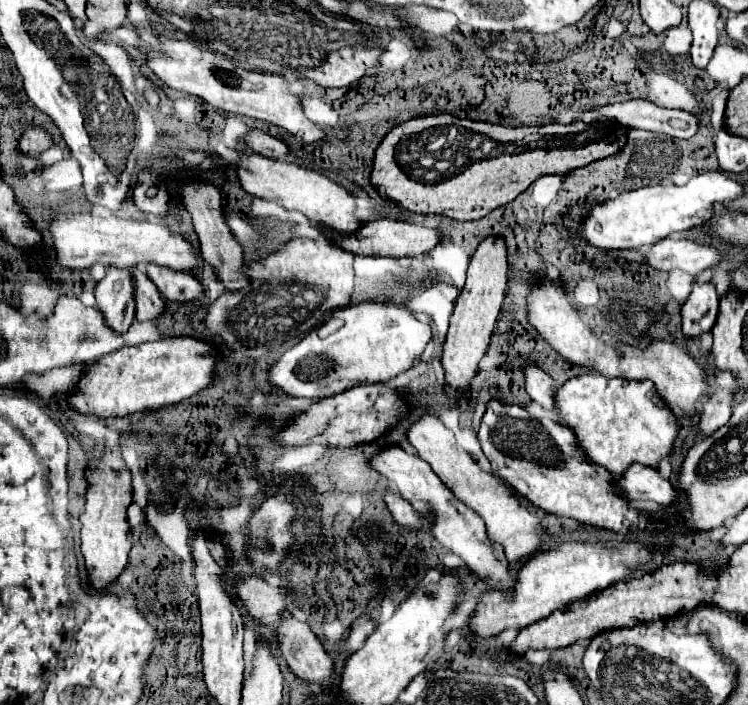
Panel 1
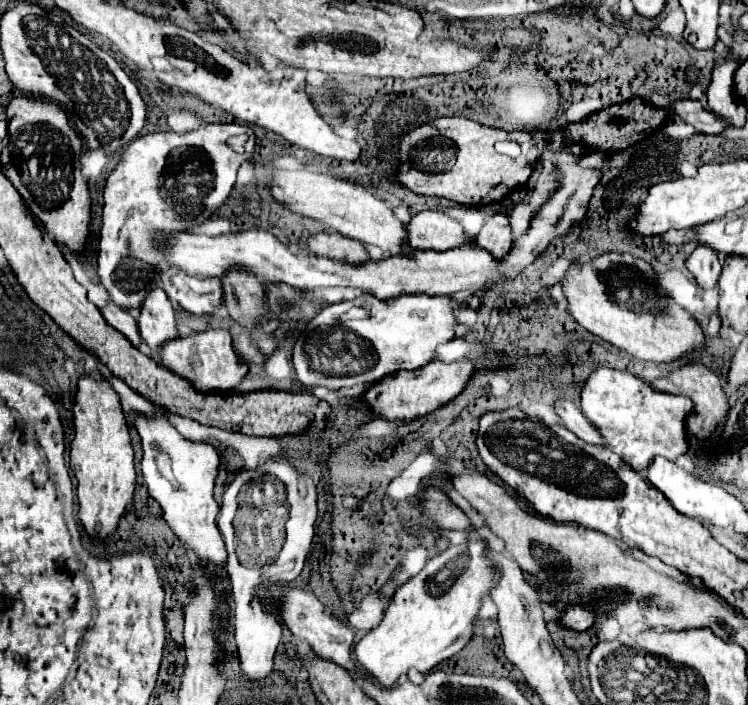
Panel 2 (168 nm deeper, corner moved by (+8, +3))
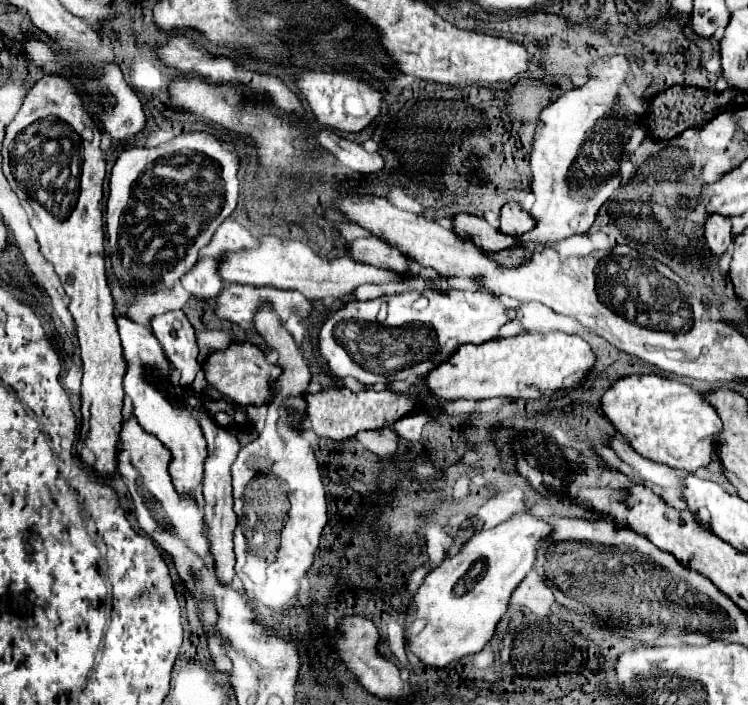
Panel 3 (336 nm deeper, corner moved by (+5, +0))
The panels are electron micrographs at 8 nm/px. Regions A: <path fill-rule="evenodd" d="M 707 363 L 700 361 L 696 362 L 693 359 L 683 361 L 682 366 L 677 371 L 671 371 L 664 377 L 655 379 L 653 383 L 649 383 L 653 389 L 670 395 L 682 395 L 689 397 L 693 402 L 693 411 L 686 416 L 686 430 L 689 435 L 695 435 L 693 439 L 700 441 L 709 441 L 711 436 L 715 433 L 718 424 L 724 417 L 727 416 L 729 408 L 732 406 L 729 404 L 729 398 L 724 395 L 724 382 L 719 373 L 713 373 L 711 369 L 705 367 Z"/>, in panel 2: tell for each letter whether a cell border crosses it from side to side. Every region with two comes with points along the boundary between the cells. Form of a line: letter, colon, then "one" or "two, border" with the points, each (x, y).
A: one

